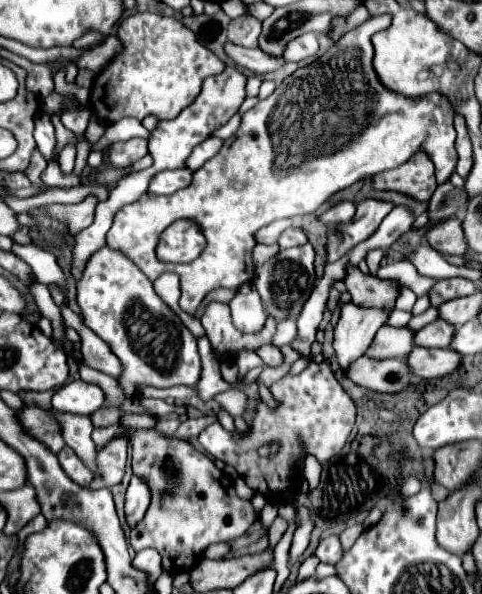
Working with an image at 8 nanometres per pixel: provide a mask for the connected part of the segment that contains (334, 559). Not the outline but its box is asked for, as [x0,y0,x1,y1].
[315,536,343,564]

